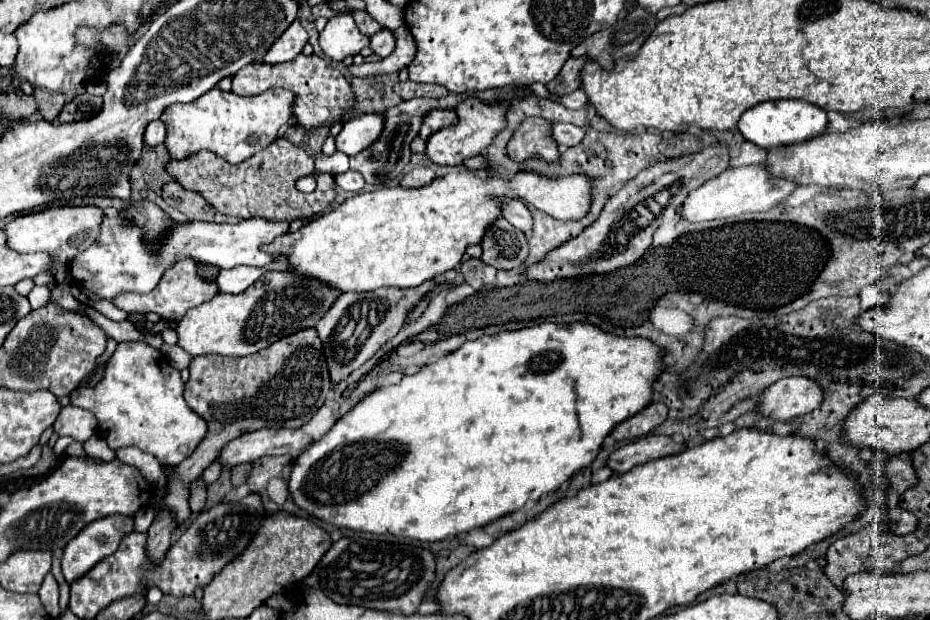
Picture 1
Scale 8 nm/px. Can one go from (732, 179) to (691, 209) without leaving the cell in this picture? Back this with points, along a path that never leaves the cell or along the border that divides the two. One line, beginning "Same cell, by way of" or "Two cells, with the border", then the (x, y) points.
Same cell, by way of (735, 188)

